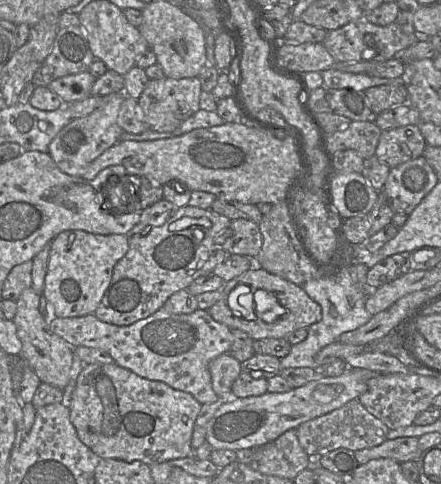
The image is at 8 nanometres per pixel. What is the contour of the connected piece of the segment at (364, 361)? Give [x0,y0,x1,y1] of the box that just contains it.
[345,349,411,373]

